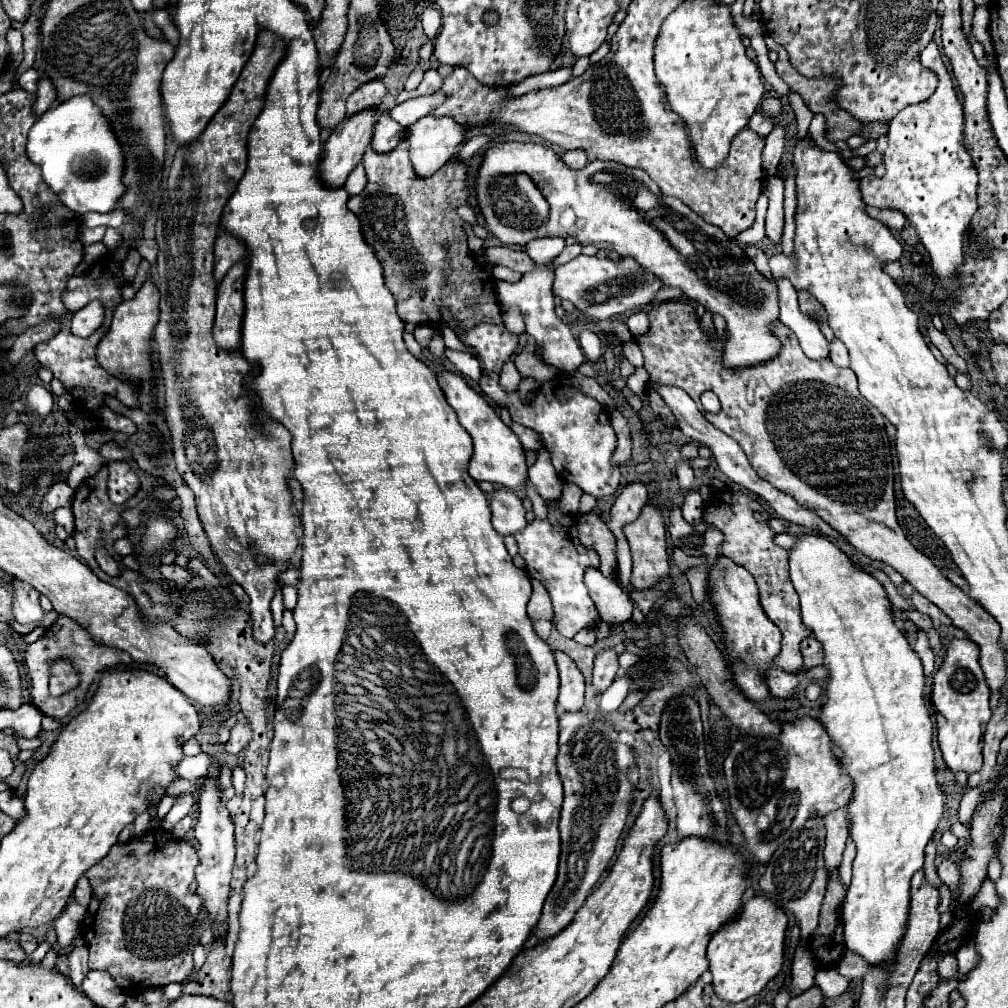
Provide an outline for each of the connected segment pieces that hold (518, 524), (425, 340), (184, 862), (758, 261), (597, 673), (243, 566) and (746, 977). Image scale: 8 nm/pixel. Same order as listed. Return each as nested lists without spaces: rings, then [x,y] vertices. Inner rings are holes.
[[[498,489],[492,493],[490,501],[492,509],[492,527],[498,531],[498,535],[516,535],[526,527],[526,509],[514,491]]]
[[[418,325],[418,327],[416,327],[416,331],[414,331],[416,341],[418,341],[424,349],[428,347],[428,343],[430,343],[432,335],[434,335],[434,329],[432,329],[432,327],[428,327],[428,325]]]
[[[148,833],[148,835],[144,835],[142,839],[132,839],[132,841],[128,841],[128,843],[116,843],[112,849],[110,849],[110,853],[104,857],[104,859],[100,859],[100,863],[96,863],[96,867],[90,867],[84,875],[90,879],[90,883],[92,883],[92,889],[94,889],[94,899],[96,901],[92,901],[90,903],[90,909],[88,909],[88,917],[84,919],[84,923],[82,923],[82,937],[84,937],[84,941],[88,943],[88,951],[90,951],[90,969],[92,971],[106,971],[106,973],[110,973],[110,977],[118,983],[118,987],[122,987],[128,995],[140,995],[140,991],[144,991],[144,989],[148,989],[148,987],[164,987],[164,985],[168,985],[168,983],[172,983],[172,981],[184,981],[192,971],[194,971],[194,963],[192,963],[192,947],[196,945],[196,941],[200,939],[200,935],[202,935],[202,929],[200,929],[200,919],[198,919],[198,915],[200,915],[200,909],[202,909],[202,903],[200,903],[200,897],[196,895],[196,893],[190,893],[188,891],[188,885],[194,881],[194,869],[196,869],[196,865],[198,865],[198,855],[196,855],[196,849],[190,845],[190,843],[186,843],[186,841],[180,841],[180,839],[174,839],[172,835],[158,835],[158,837],[166,837],[166,841],[162,841],[162,839],[156,839],[156,835],[154,833]]]
[[[748,245],[748,247],[746,247],[746,255],[754,261],[756,269],[758,269],[766,279],[772,279],[772,273],[770,273],[770,267],[768,267],[768,255],[766,255],[762,249],[758,249],[756,245]]]
[[[606,649],[606,651],[602,651],[602,653],[594,659],[592,687],[594,687],[598,693],[606,691],[606,689],[612,685],[612,681],[614,681],[614,677],[616,677],[616,671],[618,671],[618,659],[616,659],[616,657],[618,657],[618,655],[616,655],[614,651]]]
[[[260,31],[256,49],[226,103],[212,117],[200,139],[178,147],[156,215],[156,241],[160,245],[158,289],[162,299],[154,345],[160,355],[166,389],[164,415],[172,435],[172,453],[178,473],[196,495],[196,511],[212,551],[250,597],[254,639],[258,643],[274,637],[270,601],[276,593],[278,575],[290,567],[292,553],[298,547],[290,513],[292,495],[286,489],[292,451],[290,435],[280,423],[266,421],[264,433],[252,427],[250,411],[254,401],[244,389],[244,375],[252,371],[252,365],[240,351],[236,355],[220,351],[212,339],[216,313],[212,251],[222,209],[246,171],[248,131],[262,111],[268,79],[282,53],[282,39],[270,31]],[[260,555],[270,561],[260,565],[256,561]]]
[[[758,895],[752,897],[748,903],[742,905],[740,913],[734,915],[728,923],[724,923],[724,927],[720,927],[720,931],[716,931],[710,939],[708,945],[708,959],[710,959],[710,971],[714,975],[712,987],[716,991],[716,995],[722,1001],[728,1003],[740,1003],[752,995],[758,995],[770,979],[774,979],[784,963],[784,935],[786,935],[786,925],[788,925],[788,917],[786,913],[776,907],[768,897]]]

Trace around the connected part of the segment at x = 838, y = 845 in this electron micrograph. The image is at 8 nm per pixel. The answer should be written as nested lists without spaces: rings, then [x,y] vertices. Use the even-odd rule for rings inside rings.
[[[836,809],[824,817],[826,827],[826,847],[824,847],[824,863],[828,879],[832,873],[840,867],[842,853],[848,839],[848,819],[844,815],[844,809]]]

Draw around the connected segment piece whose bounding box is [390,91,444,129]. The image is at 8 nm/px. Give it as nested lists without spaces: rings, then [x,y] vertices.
[[[436,91],[434,95],[426,95],[426,97],[416,97],[416,99],[408,99],[404,103],[398,103],[392,111],[390,117],[394,121],[398,121],[402,127],[410,127],[412,123],[416,123],[420,117],[428,115],[432,109],[444,101],[444,93]]]

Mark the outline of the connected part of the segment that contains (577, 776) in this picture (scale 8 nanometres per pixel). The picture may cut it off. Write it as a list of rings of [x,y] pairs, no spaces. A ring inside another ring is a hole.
[[[562,713],[560,717],[560,741],[556,767],[564,785],[564,803],[560,815],[562,853],[558,879],[552,887],[542,917],[534,929],[538,941],[544,941],[562,931],[574,917],[574,913],[586,901],[590,889],[608,867],[620,833],[628,817],[628,783],[626,769],[634,763],[634,753],[628,745],[616,741],[616,727],[604,723],[598,717],[586,713]]]

